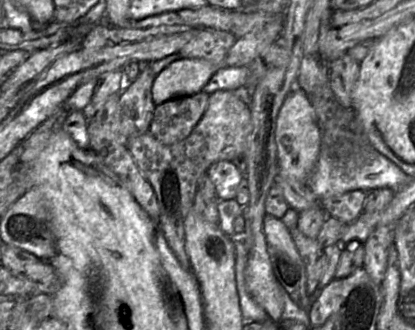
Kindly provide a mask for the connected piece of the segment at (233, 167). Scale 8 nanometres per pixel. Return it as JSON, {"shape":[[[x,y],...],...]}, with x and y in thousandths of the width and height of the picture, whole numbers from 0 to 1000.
{"shape":[[[547,485],[523,488],[506,503],[499,527],[511,548],[525,606],[557,606],[569,597],[588,524],[576,503]]]}

